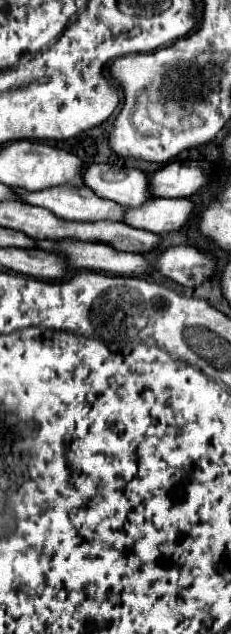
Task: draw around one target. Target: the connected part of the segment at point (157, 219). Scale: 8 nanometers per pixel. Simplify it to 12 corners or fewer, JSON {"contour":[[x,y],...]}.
{"contour":[[151,199],[125,223],[153,233],[179,231],[189,199]]}

